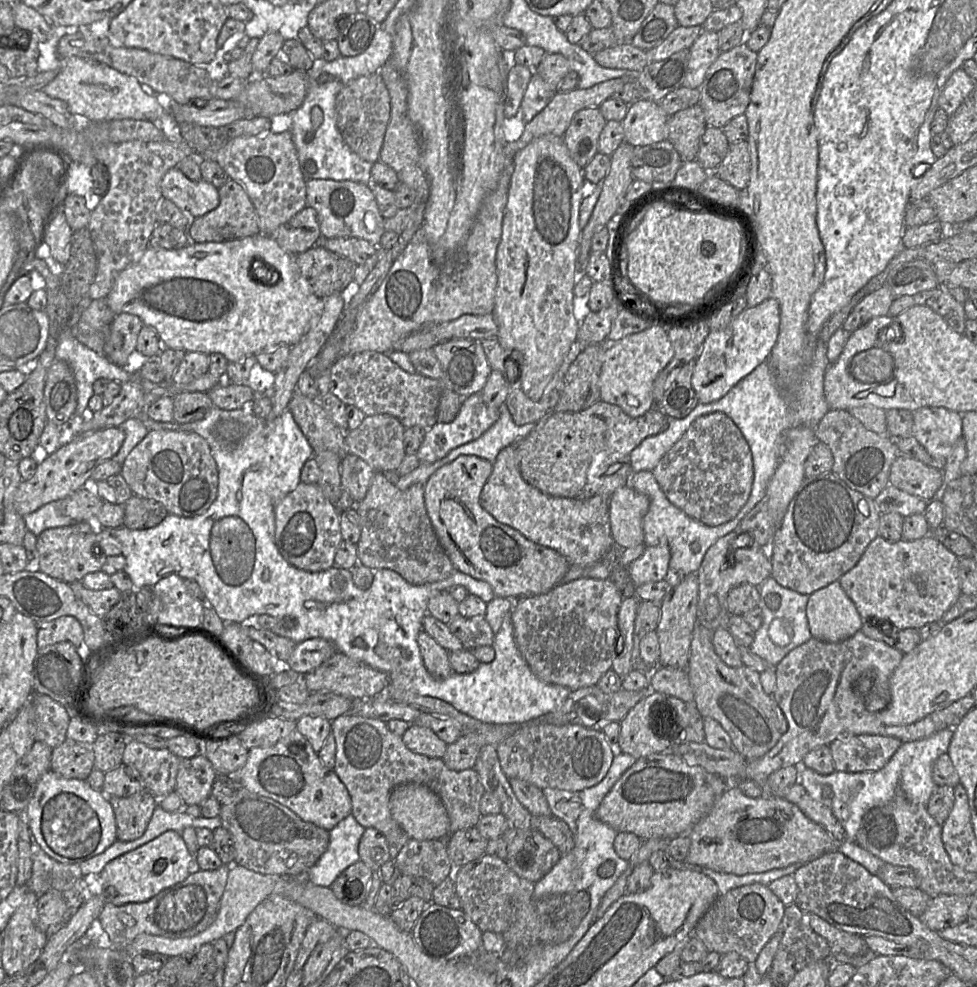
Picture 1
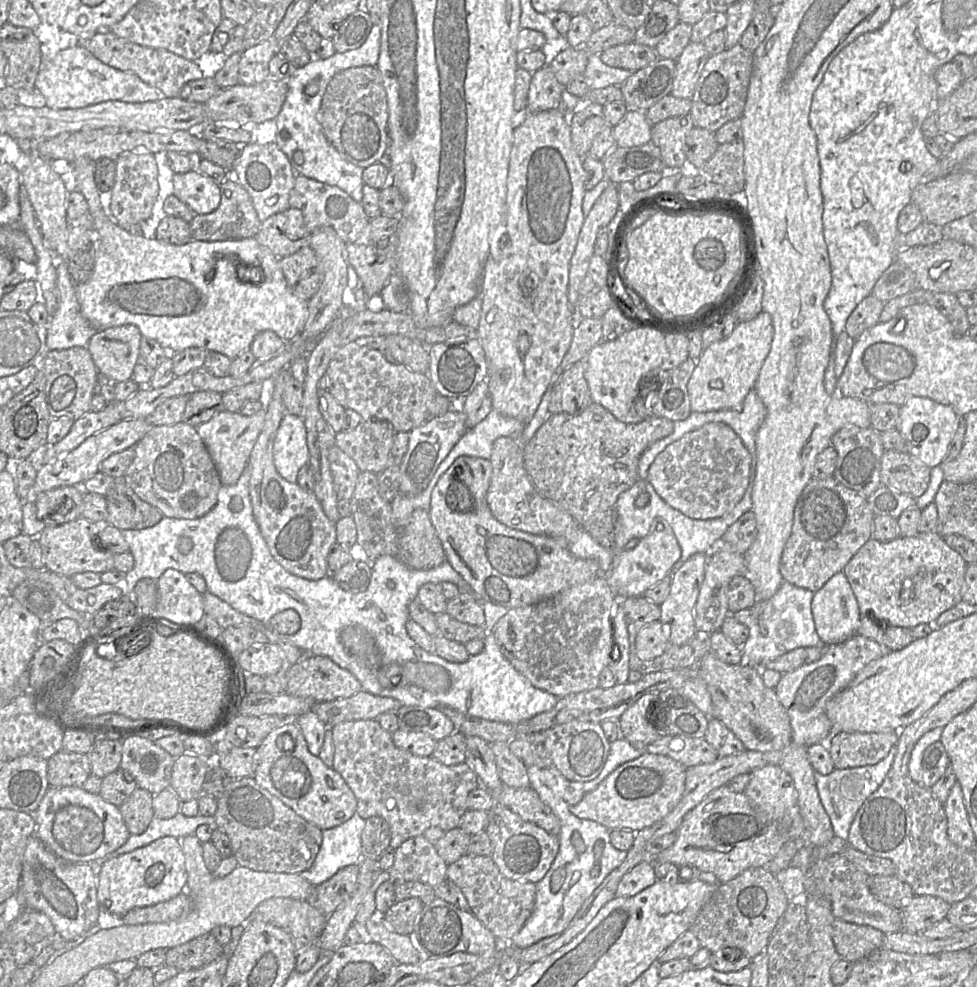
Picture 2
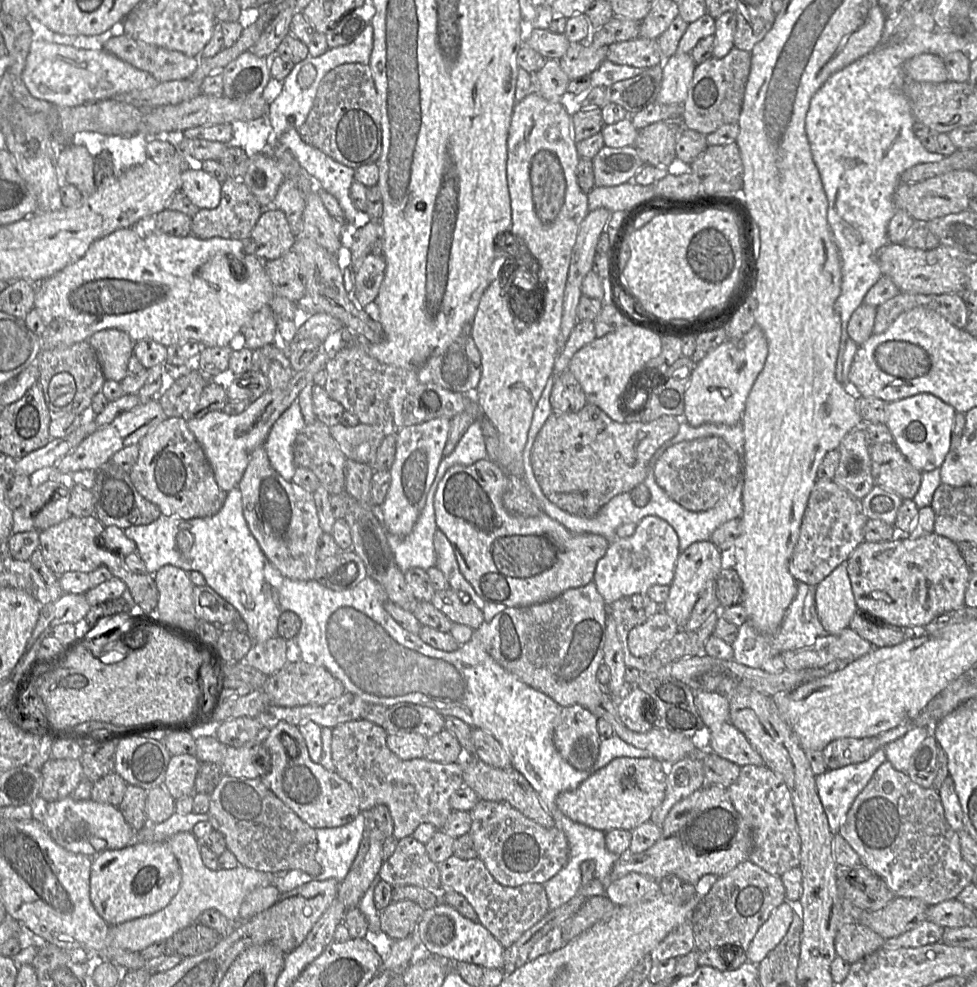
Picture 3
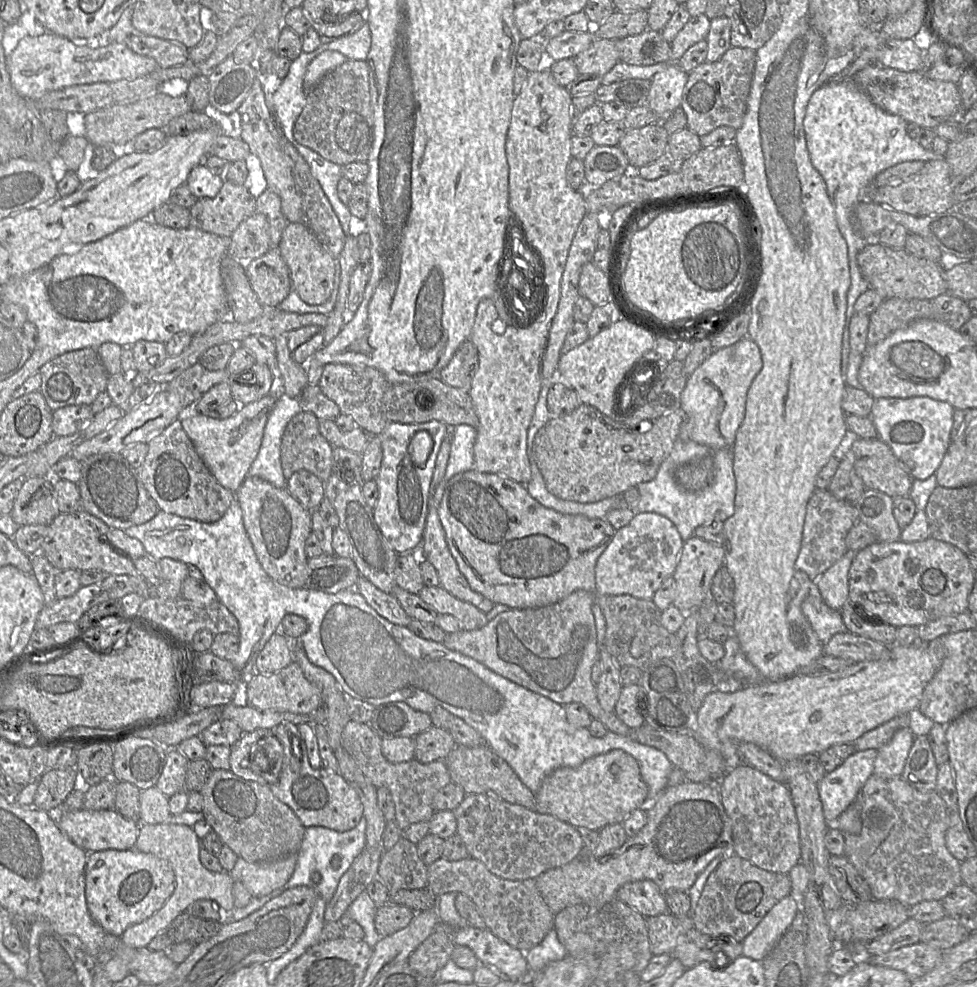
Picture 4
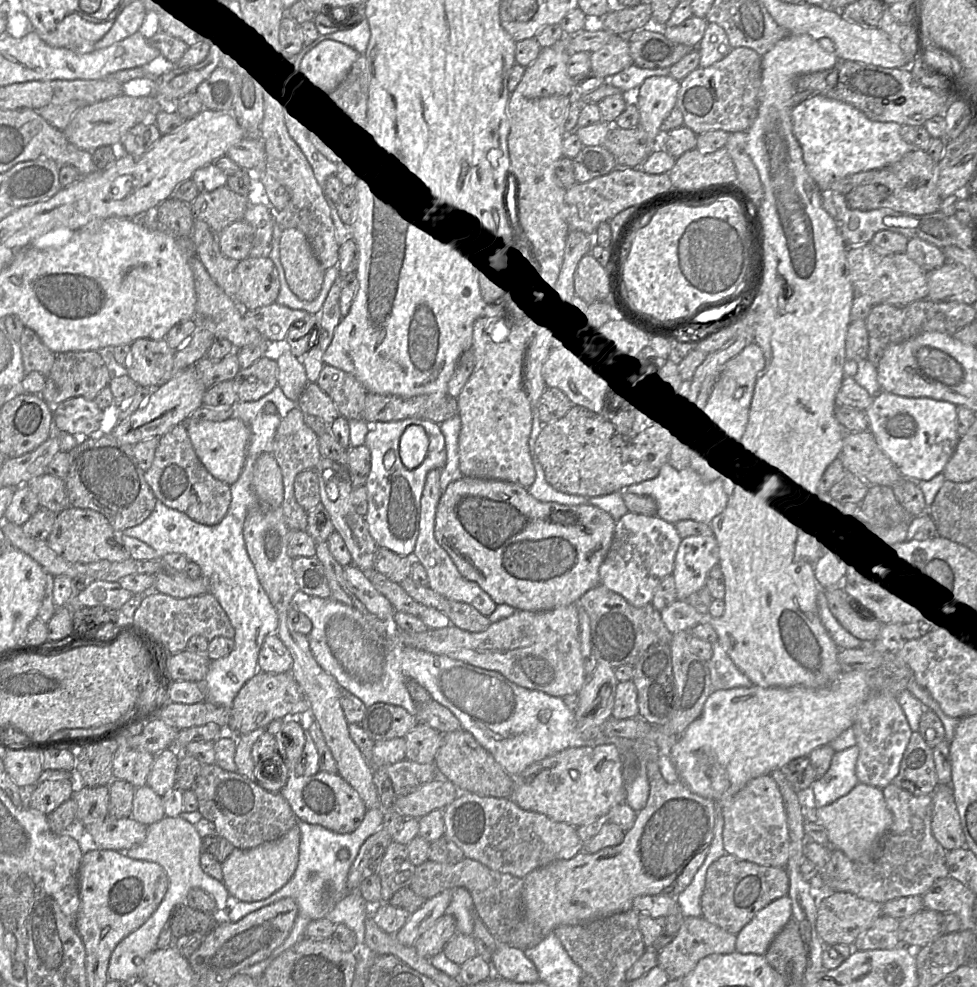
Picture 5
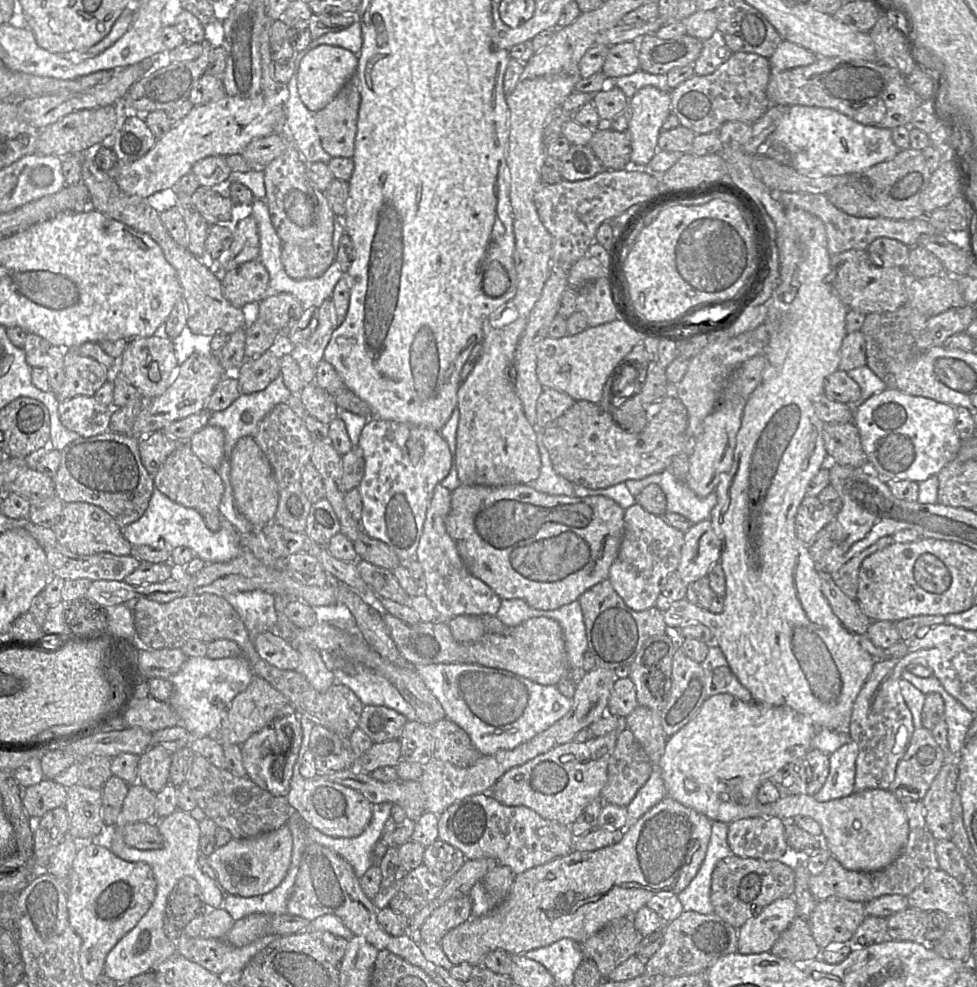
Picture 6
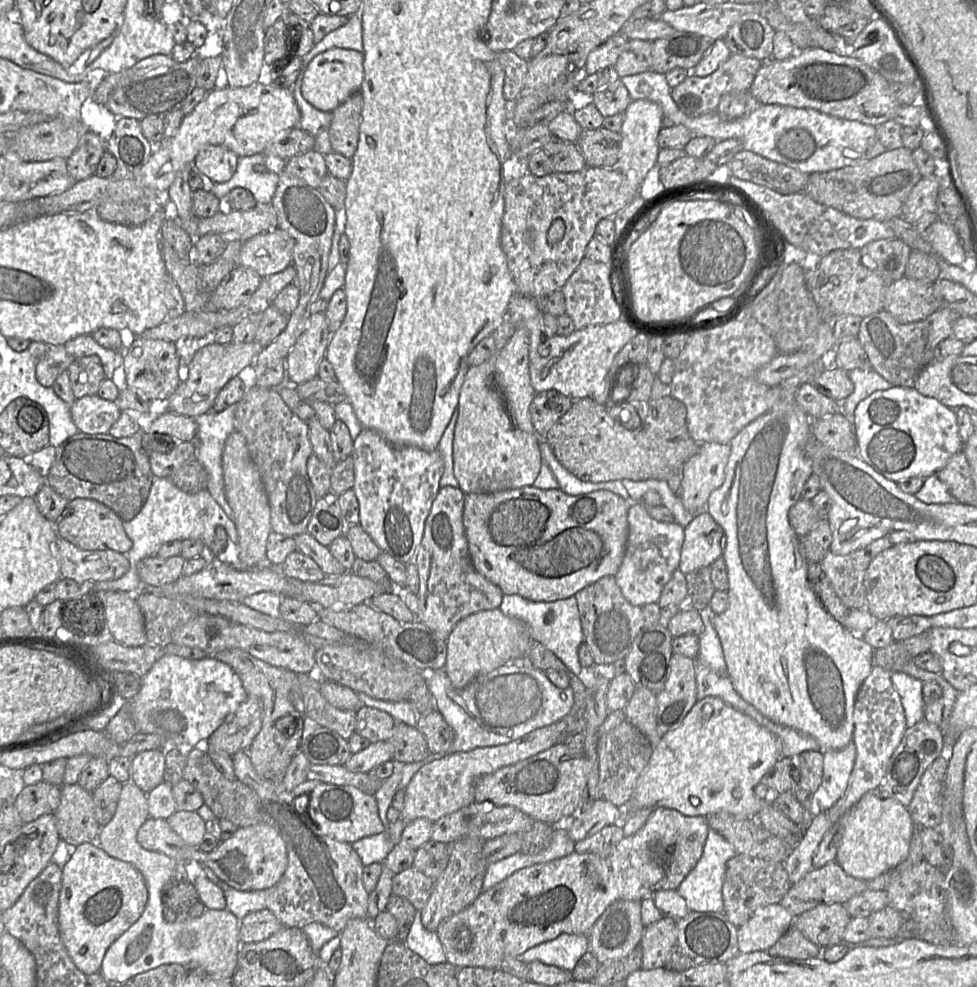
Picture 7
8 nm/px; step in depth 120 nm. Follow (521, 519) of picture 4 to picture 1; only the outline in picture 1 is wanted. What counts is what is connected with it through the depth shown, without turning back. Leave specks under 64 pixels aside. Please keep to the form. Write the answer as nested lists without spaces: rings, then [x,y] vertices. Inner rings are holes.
[[[461,455],[435,471],[425,484],[425,506],[438,540],[456,570],[487,582],[495,597],[517,599],[538,596],[557,586],[570,564],[557,551],[536,544],[519,531],[494,519],[480,504],[482,489],[490,477],[493,464],[475,455]]]

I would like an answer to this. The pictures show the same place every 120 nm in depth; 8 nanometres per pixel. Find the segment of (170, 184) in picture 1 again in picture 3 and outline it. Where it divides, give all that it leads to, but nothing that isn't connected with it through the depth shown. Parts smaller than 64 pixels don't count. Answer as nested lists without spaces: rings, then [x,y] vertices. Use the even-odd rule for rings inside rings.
[[[203,169],[183,171],[180,190],[199,209],[214,209],[221,200],[221,183]]]

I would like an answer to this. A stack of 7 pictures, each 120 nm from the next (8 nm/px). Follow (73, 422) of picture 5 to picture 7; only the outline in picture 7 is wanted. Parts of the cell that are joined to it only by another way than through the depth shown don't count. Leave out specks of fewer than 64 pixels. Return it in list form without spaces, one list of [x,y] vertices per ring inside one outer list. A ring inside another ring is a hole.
[[[96,394],[76,399],[70,405],[71,418],[79,432],[107,433],[122,411],[115,401],[99,398]]]

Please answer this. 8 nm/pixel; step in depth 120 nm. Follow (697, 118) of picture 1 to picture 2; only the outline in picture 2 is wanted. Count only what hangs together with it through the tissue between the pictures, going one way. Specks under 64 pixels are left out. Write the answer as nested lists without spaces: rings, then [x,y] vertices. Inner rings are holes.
[[[690,114],[667,118],[651,127],[651,142],[656,145],[667,168],[680,168],[688,165],[685,153],[685,140],[694,128]]]

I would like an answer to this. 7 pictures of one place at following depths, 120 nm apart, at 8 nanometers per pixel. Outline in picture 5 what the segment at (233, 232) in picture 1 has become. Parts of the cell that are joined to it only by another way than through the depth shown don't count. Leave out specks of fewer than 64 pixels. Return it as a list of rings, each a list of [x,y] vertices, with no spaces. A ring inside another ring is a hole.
[[[221,186],[211,192],[199,192],[190,206],[194,220],[207,223],[219,234],[230,224],[242,220],[250,205],[247,196]]]

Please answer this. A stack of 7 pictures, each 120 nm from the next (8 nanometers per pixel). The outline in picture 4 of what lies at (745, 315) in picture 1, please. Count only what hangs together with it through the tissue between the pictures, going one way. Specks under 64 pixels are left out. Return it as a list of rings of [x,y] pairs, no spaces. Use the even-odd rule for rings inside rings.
[[[745,336],[735,344],[713,350],[712,354],[688,376],[680,396],[687,418],[689,439],[712,449],[732,447],[746,407],[748,389],[762,368],[757,344]]]

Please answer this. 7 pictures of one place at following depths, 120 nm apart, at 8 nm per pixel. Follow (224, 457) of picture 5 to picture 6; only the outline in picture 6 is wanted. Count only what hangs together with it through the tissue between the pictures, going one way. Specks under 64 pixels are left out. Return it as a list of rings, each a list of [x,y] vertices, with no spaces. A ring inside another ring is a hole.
[[[206,425],[189,439],[193,453],[206,466],[218,470],[224,458],[224,431],[216,426]]]

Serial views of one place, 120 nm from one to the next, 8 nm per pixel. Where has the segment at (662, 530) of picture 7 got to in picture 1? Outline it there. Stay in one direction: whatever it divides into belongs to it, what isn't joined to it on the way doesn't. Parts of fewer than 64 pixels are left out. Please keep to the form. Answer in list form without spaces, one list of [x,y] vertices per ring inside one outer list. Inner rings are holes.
[[[667,545],[645,547],[643,554],[627,567],[629,576],[637,587],[667,579],[670,558]]]

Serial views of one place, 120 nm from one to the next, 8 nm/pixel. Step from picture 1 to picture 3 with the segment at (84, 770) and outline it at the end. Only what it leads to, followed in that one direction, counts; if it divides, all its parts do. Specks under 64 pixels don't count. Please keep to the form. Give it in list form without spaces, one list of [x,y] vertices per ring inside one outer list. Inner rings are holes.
[[[49,759],[41,768],[40,800],[50,803],[71,795],[84,778],[79,759]]]

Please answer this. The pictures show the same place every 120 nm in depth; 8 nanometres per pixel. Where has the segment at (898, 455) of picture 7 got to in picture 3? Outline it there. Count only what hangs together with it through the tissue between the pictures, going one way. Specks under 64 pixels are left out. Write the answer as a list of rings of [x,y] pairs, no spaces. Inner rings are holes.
[[[920,393],[886,404],[886,425],[894,443],[908,462],[920,472],[940,468],[951,449],[956,410],[930,393]]]

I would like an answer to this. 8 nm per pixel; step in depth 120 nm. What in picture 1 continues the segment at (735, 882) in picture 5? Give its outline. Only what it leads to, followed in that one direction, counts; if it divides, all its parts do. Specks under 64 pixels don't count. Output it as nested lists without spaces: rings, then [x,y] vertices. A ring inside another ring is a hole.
[[[754,883],[737,887],[719,895],[697,923],[693,935],[704,943],[709,952],[720,955],[737,953],[748,963],[755,963],[763,947],[780,930],[785,908],[782,901],[766,885]]]

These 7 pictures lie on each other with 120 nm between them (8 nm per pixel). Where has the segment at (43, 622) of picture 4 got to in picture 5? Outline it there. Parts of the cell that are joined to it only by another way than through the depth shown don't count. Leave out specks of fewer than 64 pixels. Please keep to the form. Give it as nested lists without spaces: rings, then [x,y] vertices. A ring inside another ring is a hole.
[[[94,581],[77,596],[73,596],[65,605],[72,612],[83,607],[104,606],[112,610],[120,611],[121,607],[134,594],[125,590],[118,582]]]

